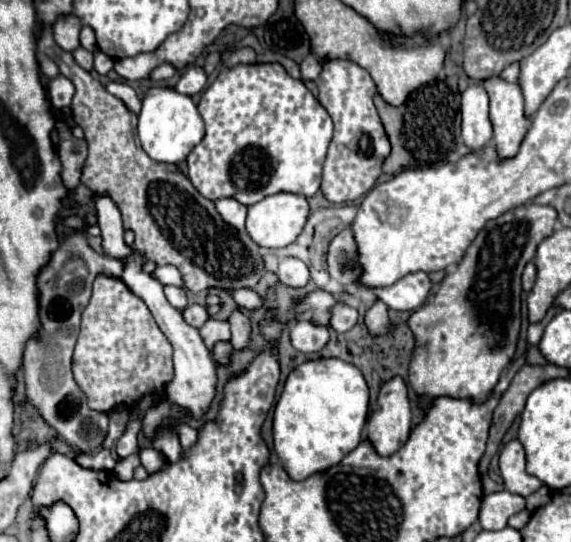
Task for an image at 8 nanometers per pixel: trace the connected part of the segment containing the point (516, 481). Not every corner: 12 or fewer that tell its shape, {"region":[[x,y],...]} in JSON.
{"region":[[518,439],[504,445],[500,473],[510,493],[528,497],[542,481],[526,473]]}

